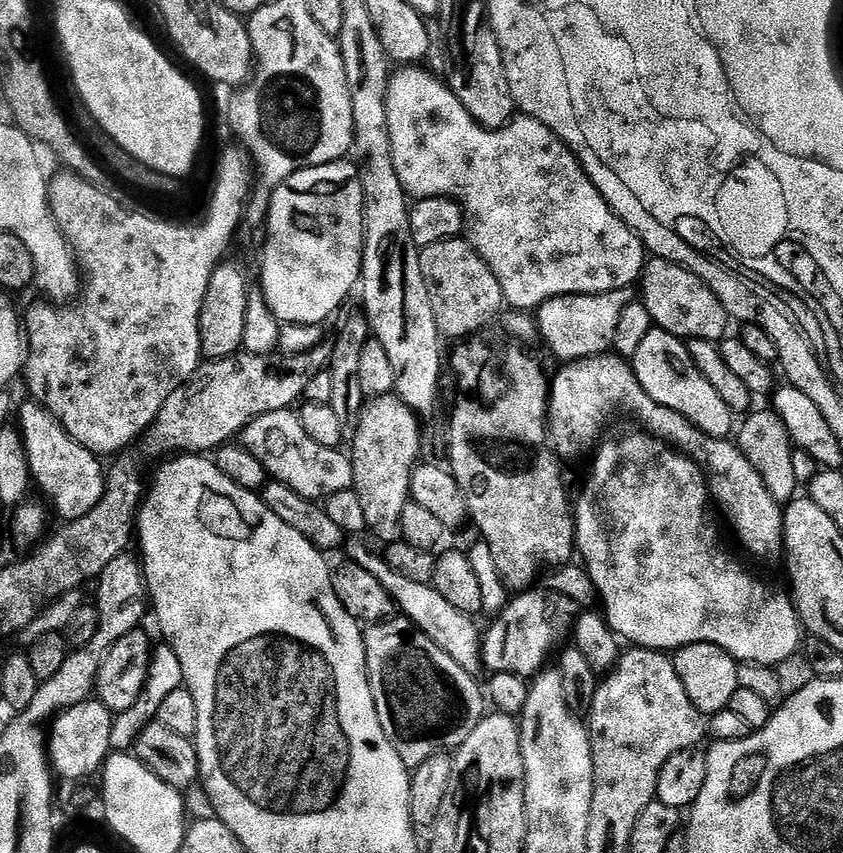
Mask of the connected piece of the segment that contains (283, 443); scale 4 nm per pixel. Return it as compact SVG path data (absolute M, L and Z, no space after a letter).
M284 408L254 418L243 428L243 438L243 448L254 454L258 462L262 462L265 473L275 483L290 486L290 490L302 498L323 502L330 494L338 494L353 487L349 453L314 442L314 438L306 434L295 411Z

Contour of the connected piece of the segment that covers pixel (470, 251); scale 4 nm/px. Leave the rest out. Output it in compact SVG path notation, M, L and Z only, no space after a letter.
M467 239L443 240L419 249L422 278L433 303L434 318L441 337L468 336L484 328L505 307L502 286L490 266Z

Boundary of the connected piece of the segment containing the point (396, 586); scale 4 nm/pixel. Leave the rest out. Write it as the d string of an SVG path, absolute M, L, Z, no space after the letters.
M360 538L349 539L346 544L347 548L347 559L360 567L361 572L378 578L380 585L392 597L395 607L399 611L401 608L404 611L401 613L411 620L412 627L423 632L426 638L434 641L446 654L450 654L454 658L454 662L468 666L471 665L472 656L478 655L479 657L481 655L482 632L476 629L476 624L472 621L475 619L469 613L454 610L454 606L450 606L450 602L446 602L446 598L442 598L442 594L438 594L438 590L431 584L414 582L410 578L405 578L403 574L398 574L384 561L384 557L379 551L371 552L360 541Z

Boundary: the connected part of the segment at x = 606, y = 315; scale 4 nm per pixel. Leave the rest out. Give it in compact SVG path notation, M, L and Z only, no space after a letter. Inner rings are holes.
M621 290L593 296L559 296L547 300L534 312L545 346L560 359L560 362L605 355L614 345L618 318L622 318L622 310L626 310L626 306L630 303L628 295L627 291Z

